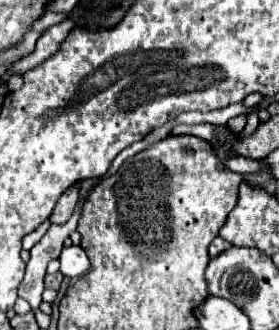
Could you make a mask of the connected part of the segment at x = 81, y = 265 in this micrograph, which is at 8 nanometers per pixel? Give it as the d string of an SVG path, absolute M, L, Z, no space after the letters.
M70 245L62 249L60 255L60 273L66 277L78 277L86 273L90 267L90 259L86 257L84 249L78 245Z

